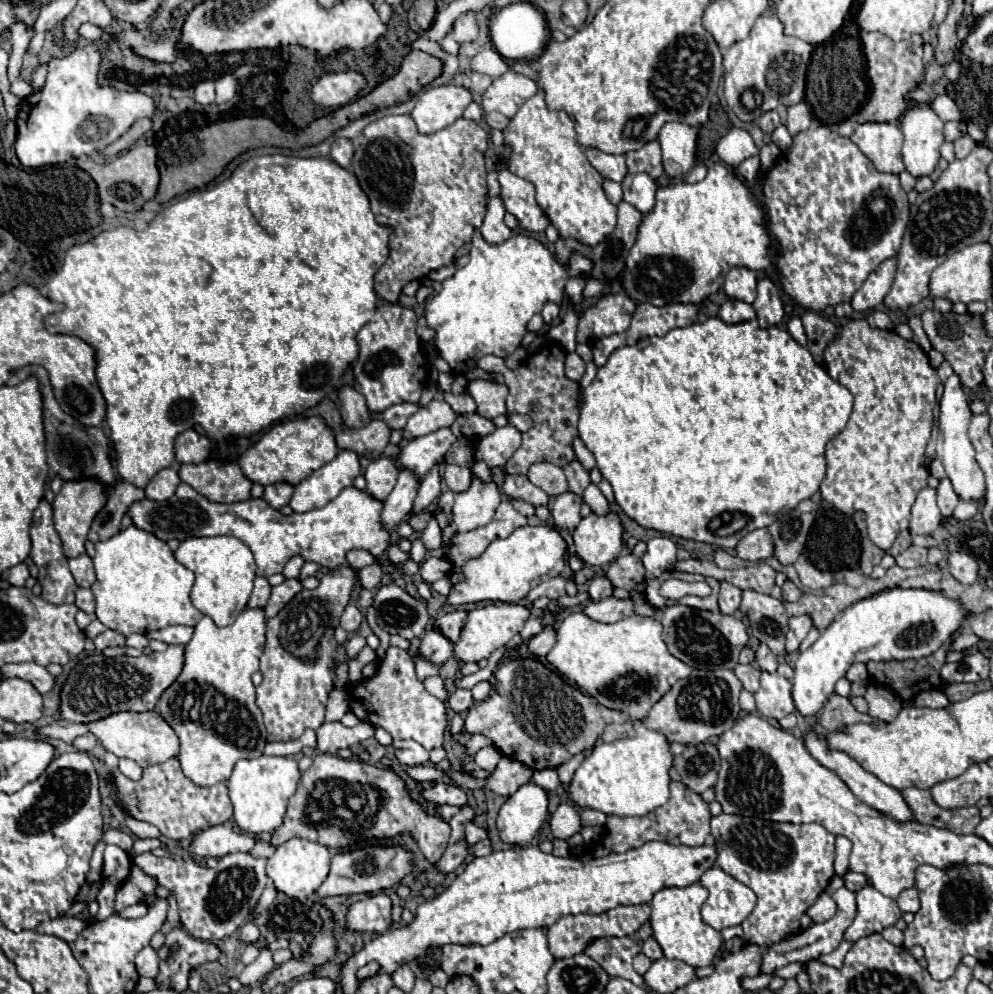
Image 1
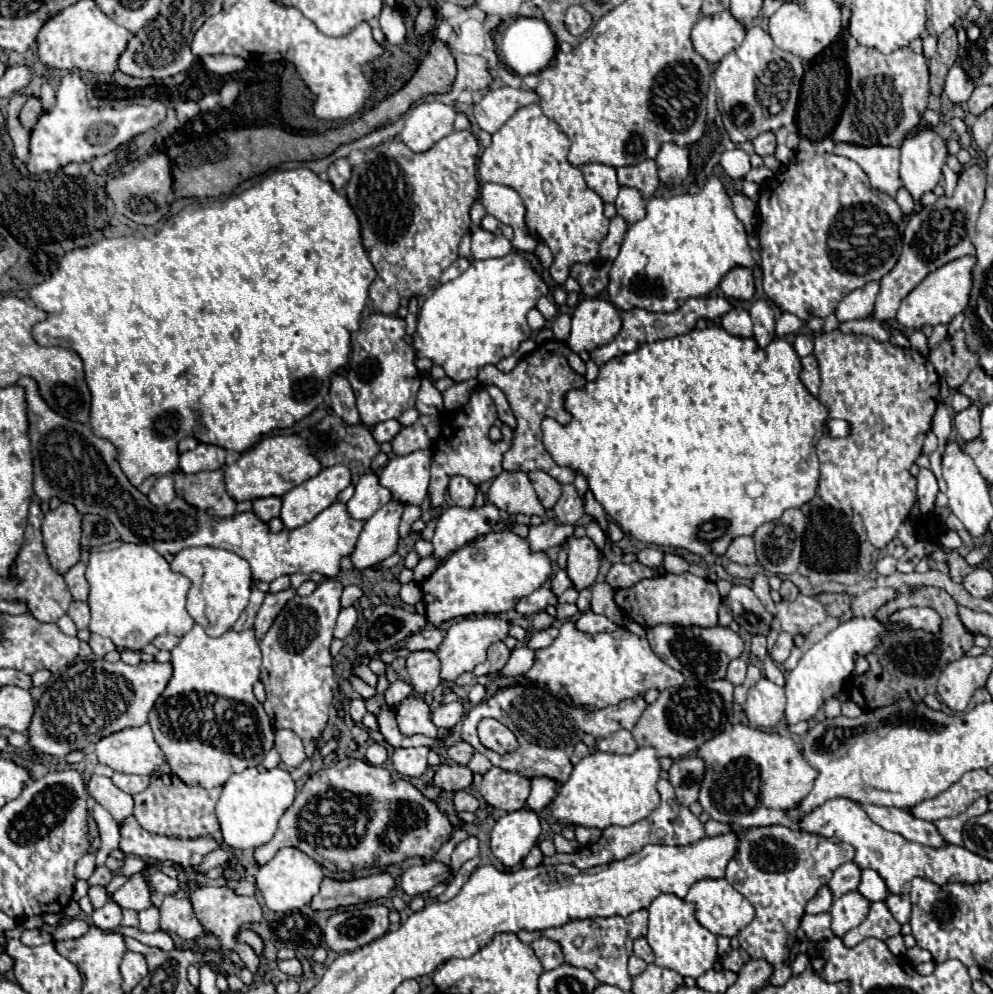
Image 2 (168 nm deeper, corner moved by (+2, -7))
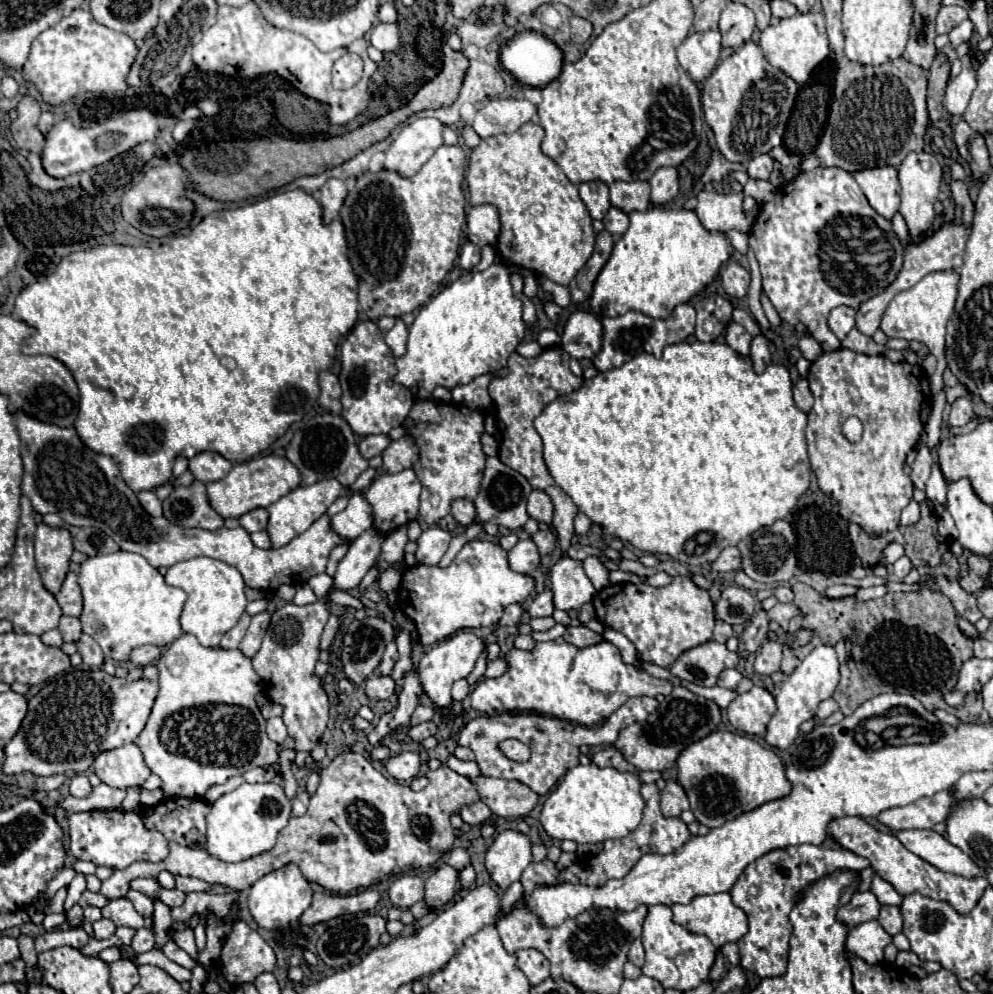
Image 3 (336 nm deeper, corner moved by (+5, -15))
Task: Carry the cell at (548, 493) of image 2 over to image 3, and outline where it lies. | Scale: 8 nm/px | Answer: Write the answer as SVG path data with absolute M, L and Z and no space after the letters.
M534 489L528 497L528 515L532 519L536 519L538 523L546 523L550 525L552 523L552 515L554 515L554 505L550 501L550 497L540 491L540 489Z

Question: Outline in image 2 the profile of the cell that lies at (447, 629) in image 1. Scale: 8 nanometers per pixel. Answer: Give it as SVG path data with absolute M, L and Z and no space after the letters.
M427 627L427 629L411 635L403 643L403 649L407 649L407 651L423 651L423 649L429 649L429 651L433 651L443 641L443 635L445 633L439 627Z

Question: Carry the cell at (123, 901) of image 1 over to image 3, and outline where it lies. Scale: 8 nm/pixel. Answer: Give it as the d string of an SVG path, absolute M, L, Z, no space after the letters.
M104 917L98 919L96 923L92 923L92 927L94 927L94 937L96 939L108 939L116 931L116 925L110 919L104 919Z

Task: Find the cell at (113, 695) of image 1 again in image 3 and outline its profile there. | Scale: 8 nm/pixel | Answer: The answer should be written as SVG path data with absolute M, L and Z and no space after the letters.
M76 669L52 683L48 683L38 695L28 701L28 713L22 721L20 731L12 737L12 741L4 747L4 773L18 775L22 771L30 771L34 775L54 775L66 771L86 771L94 757L100 751L116 749L126 743L134 743L146 725L154 699L158 695L158 681L138 679L128 681L126 677L112 677L102 669Z

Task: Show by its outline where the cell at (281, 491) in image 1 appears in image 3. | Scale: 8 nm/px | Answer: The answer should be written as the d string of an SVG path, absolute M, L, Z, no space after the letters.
M252 509L252 511L248 511L248 513L244 513L240 517L240 525L250 533L266 531L266 527L268 527L268 511L266 509Z

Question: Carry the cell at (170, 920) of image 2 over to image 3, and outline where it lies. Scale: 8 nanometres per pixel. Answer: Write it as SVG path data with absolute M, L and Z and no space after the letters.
M142 927L138 929L138 933L134 935L132 939L132 945L130 945L136 953L144 953L144 951L150 951L156 947L156 933L152 927Z

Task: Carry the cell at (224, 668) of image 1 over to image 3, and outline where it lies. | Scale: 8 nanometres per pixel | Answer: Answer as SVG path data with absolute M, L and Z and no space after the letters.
M182 635L170 647L166 647L158 659L158 671L160 691L150 719L138 737L138 747L142 749L150 771L162 779L162 789L168 795L202 797L212 785L222 785L230 777L244 775L254 767L276 763L276 743L268 739L266 719L256 705L260 677L240 649L204 647L194 635Z

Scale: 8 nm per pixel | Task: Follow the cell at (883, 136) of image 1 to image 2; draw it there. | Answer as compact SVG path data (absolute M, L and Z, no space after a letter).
M835 143L831 153L843 155L843 157L859 163L859 167L869 177L871 187L887 193L889 197L895 197L897 189L901 187L899 149L897 147L881 147L881 145L857 147L857 145L849 145L849 143Z

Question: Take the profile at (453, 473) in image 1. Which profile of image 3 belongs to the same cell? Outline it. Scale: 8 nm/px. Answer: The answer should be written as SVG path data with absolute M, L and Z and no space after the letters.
M454 499L452 501L452 515L454 519L460 523L460 525L470 525L476 517L476 509L474 509L474 503L468 501L468 499Z

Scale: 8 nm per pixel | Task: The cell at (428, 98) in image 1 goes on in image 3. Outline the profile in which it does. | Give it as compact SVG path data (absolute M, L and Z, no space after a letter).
M424 111L399 124L388 138L392 138L384 167L412 177L442 145L444 125L438 119L421 119Z

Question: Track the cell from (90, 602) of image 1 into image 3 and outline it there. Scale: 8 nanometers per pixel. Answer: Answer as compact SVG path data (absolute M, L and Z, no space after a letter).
M64 615L64 617L60 619L58 629L62 631L64 641L78 641L80 635L82 635L82 623L80 623L78 617L68 617L68 615Z

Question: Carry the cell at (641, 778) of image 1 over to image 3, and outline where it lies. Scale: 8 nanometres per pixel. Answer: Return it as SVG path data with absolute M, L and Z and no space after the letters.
M576 765L560 779L556 789L548 795L542 807L540 823L554 839L572 839L576 843L600 843L606 839L626 837L638 827L644 811L640 795L642 781L638 773L616 771L612 767L600 769L598 765Z

